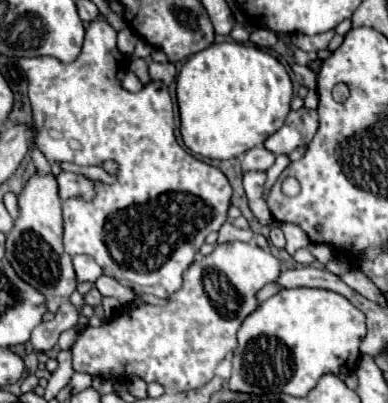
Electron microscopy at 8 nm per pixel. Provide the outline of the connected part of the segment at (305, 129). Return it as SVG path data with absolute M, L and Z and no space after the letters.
M301 108L299 112L289 112L285 124L265 140L265 148L271 150L275 156L289 154L297 146L307 144L315 136L317 128L319 128L319 122L309 110Z

